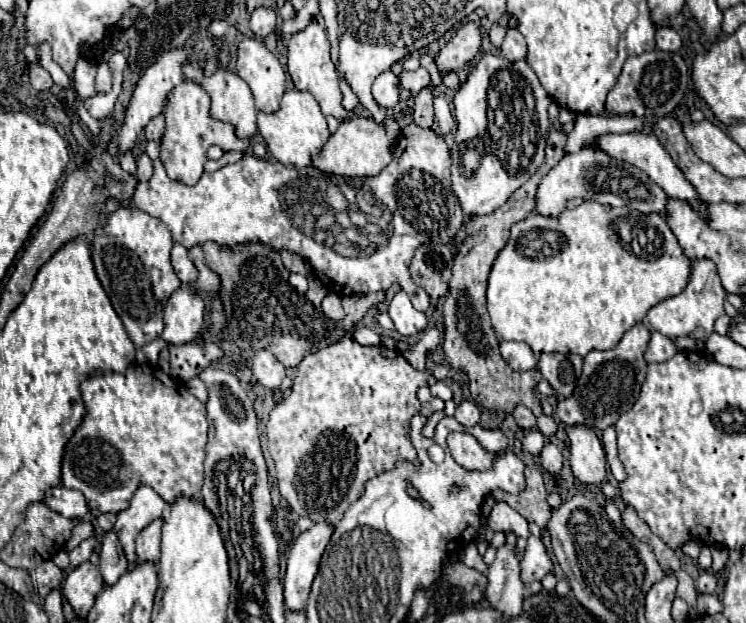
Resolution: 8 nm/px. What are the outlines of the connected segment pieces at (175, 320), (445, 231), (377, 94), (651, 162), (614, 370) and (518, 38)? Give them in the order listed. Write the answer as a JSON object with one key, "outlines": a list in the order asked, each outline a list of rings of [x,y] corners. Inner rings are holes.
{"outlines":[[[[181,284],[175,294],[171,294],[165,310],[163,322],[165,330],[161,338],[169,344],[185,344],[199,336],[203,330],[205,302],[193,284]]],[[[409,124],[401,130],[401,138],[395,144],[391,164],[381,174],[371,178],[329,176],[313,166],[297,170],[293,166],[283,166],[281,162],[261,160],[253,154],[245,154],[235,164],[227,164],[217,172],[205,172],[195,186],[185,186],[165,174],[161,160],[155,160],[153,166],[155,172],[151,180],[139,182],[133,198],[127,204],[165,222],[173,242],[183,244],[187,250],[193,246],[201,246],[207,240],[213,240],[221,246],[259,240],[277,250],[287,248],[301,258],[307,258],[315,276],[325,284],[329,292],[335,292],[337,296],[371,294],[389,290],[393,284],[399,284],[411,298],[413,306],[425,312],[429,308],[429,296],[411,280],[409,262],[423,242],[431,242],[433,234],[439,234],[439,242],[447,244],[463,226],[463,210],[453,196],[449,180],[451,158],[447,144],[433,130],[423,130],[417,124]],[[341,210],[345,210],[345,228],[337,222],[337,214]],[[349,212],[353,212],[353,242],[347,234],[347,230],[351,232]]],[[[391,70],[383,72],[373,82],[373,98],[385,110],[393,110],[399,104],[399,78]]],[[[629,132],[629,134],[605,134],[597,138],[597,146],[607,152],[611,158],[615,160],[623,160],[639,170],[643,170],[655,184],[659,184],[669,198],[681,200],[681,202],[689,202],[691,208],[703,218],[707,220],[707,204],[699,198],[695,186],[691,186],[691,182],[687,182],[685,174],[679,170],[679,166],[671,160],[671,156],[667,154],[667,150],[661,146],[659,138],[655,138],[655,134],[643,134],[643,132]]],[[[639,322],[635,324],[623,340],[613,350],[593,350],[583,358],[583,374],[569,398],[557,404],[557,416],[563,424],[575,426],[583,424],[589,428],[605,430],[607,426],[613,426],[621,414],[631,410],[635,404],[639,390],[647,378],[647,362],[643,358],[647,350],[647,342],[651,338],[651,330]]],[[[507,28],[505,40],[501,44],[501,54],[509,60],[509,62],[517,62],[523,60],[527,54],[527,46],[525,46],[525,38],[519,34],[519,30],[515,28]]]]}

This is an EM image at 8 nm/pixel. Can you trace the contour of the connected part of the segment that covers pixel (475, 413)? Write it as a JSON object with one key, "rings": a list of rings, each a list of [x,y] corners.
{"rings":[[[461,400],[457,404],[457,410],[455,410],[455,420],[459,424],[463,424],[465,428],[475,426],[479,422],[479,408],[477,408],[477,404],[471,402],[471,400]]]}

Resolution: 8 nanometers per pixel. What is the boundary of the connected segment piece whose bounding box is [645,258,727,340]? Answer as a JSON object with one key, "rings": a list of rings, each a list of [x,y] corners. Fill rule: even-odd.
{"rings":[[[701,258],[701,260],[691,262],[691,268],[693,268],[693,272],[689,276],[685,290],[673,298],[659,302],[645,316],[645,322],[649,324],[649,328],[653,328],[653,330],[657,330],[669,338],[691,336],[695,340],[705,340],[713,332],[713,322],[721,314],[725,314],[723,302],[725,302],[727,292],[723,290],[721,282],[719,282],[719,274],[715,270],[715,264],[707,258]]]}

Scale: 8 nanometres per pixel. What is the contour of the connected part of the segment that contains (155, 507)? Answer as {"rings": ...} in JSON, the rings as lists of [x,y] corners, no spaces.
{"rings":[[[141,484],[133,494],[133,504],[117,514],[115,530],[131,562],[135,560],[135,536],[155,518],[161,518],[165,506],[165,500],[159,498],[159,494],[155,494],[151,486]]]}

